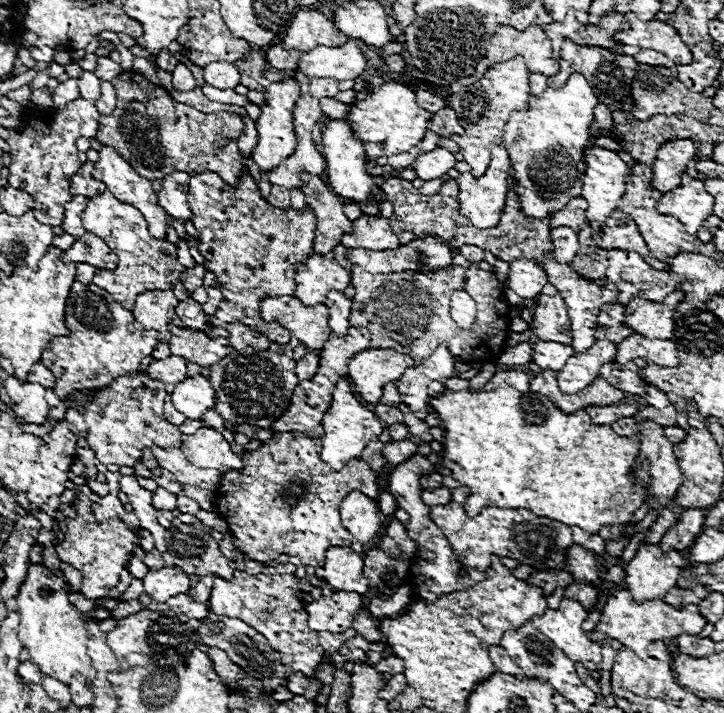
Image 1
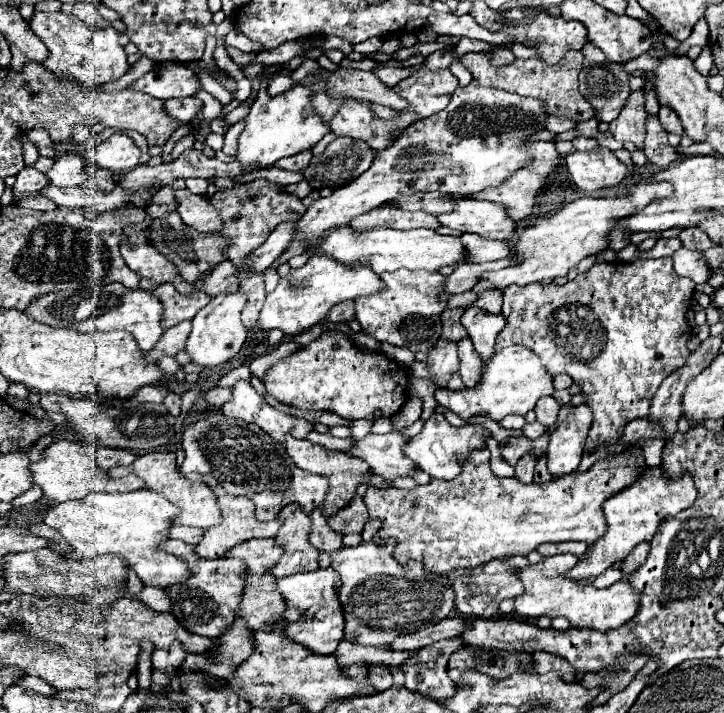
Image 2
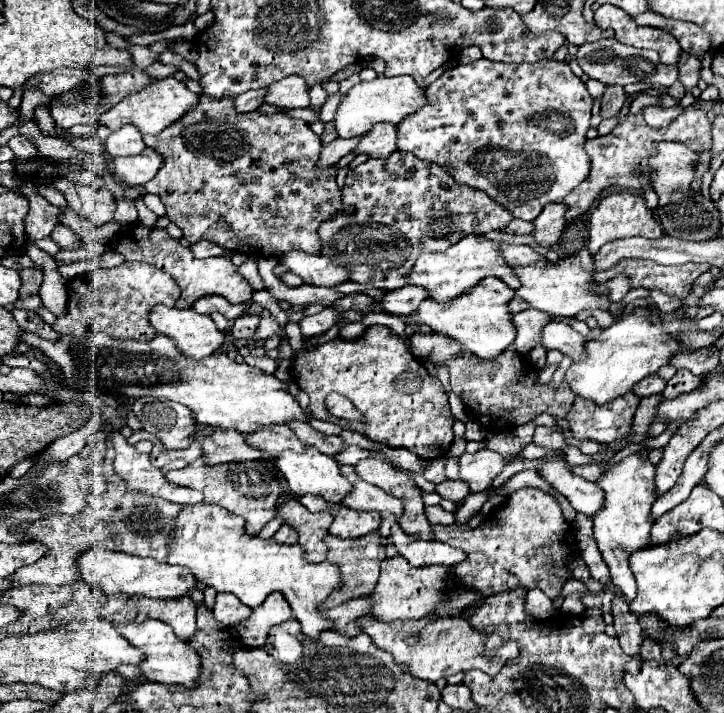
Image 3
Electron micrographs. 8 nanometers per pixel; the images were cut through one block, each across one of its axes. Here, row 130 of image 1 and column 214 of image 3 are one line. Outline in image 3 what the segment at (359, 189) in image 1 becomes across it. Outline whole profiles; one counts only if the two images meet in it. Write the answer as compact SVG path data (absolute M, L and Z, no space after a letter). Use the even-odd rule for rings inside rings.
M154 306L150 314L150 324L156 332L172 338L178 348L194 358L202 360L222 348L226 336L214 324L214 320L206 314L198 314L194 308L178 310L168 306Z

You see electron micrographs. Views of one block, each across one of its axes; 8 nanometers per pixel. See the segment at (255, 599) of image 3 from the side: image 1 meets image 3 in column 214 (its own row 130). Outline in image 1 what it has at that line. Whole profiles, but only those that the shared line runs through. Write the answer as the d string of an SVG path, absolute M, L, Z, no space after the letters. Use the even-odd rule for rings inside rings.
M574 72L568 82L542 96L530 96L528 112L512 112L504 128L504 146L516 174L516 194L520 208L528 218L546 218L562 210L572 198L582 196L582 178L586 172L584 148L590 142L590 122L598 98L586 78Z

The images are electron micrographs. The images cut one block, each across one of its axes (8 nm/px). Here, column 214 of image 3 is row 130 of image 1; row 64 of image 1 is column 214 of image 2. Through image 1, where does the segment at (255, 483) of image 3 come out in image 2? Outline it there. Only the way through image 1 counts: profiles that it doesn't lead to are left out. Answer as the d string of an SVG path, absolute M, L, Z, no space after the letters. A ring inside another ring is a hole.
M148 452L148 454L140 454L128 468L114 468L108 474L112 478L122 478L122 476L126 476L130 472L138 474L146 482L146 488L148 490L160 492L160 494L168 496L170 502L178 504L178 508L182 510L182 514L176 518L176 524L210 528L210 526L216 526L216 524L222 522L222 514L220 514L218 504L216 504L216 494L208 488L206 482L202 482L202 480L192 482L186 476L182 476L178 472L178 464L176 464L174 452Z

